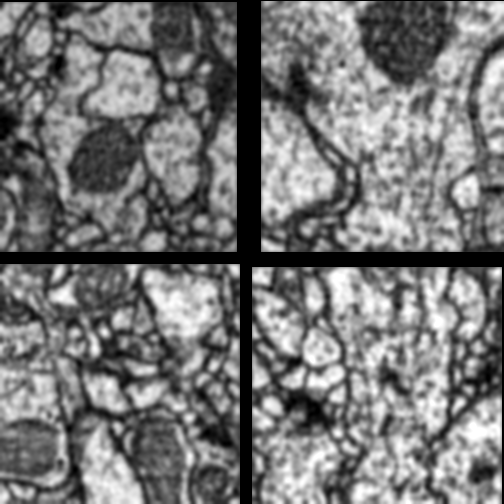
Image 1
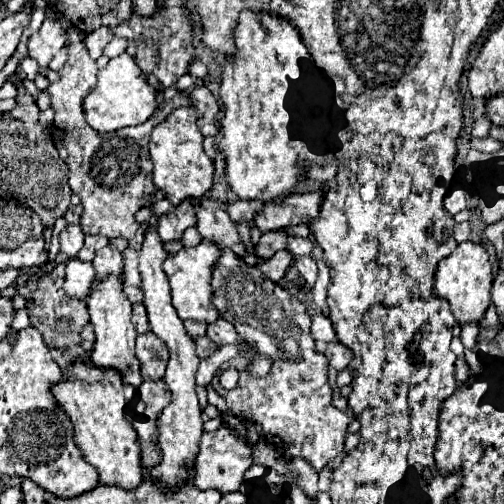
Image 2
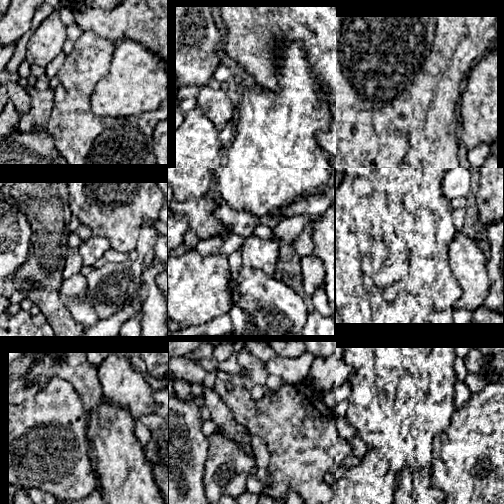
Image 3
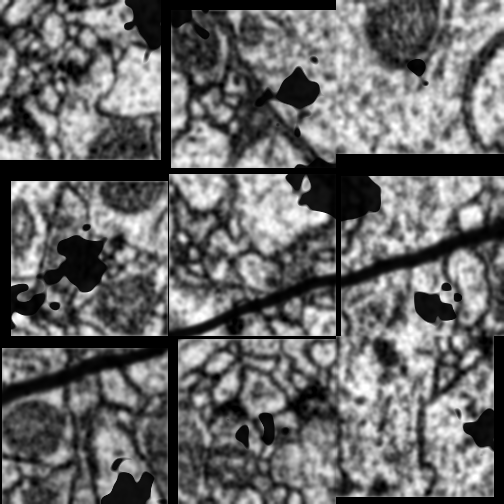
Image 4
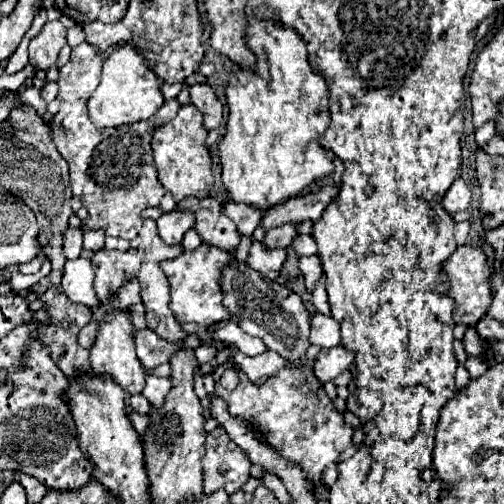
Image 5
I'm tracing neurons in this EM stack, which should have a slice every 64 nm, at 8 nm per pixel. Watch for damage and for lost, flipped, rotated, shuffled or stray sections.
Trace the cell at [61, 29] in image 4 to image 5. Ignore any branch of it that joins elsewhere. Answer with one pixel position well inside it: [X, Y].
[44, 50]

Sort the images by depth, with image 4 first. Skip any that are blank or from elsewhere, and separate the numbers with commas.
4, 1, 3, 5, 2

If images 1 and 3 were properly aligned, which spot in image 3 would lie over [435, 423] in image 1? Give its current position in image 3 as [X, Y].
[437, 420]

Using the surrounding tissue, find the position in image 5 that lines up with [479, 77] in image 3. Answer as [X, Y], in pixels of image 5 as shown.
[487, 61]

